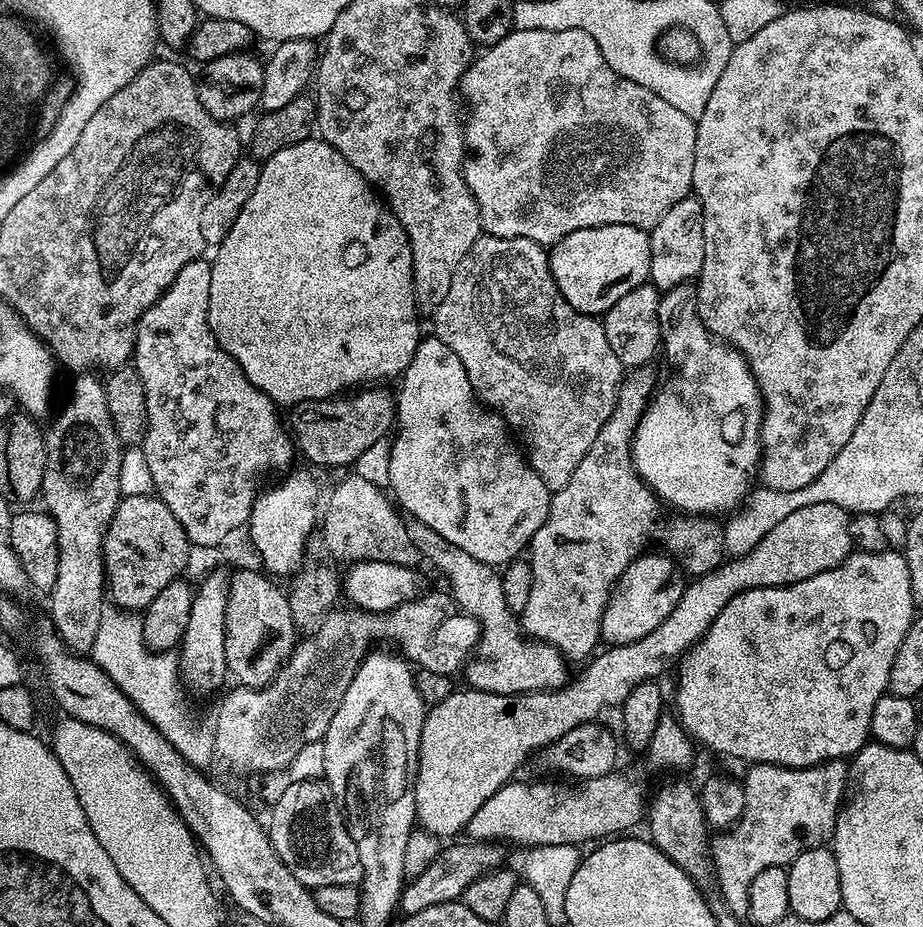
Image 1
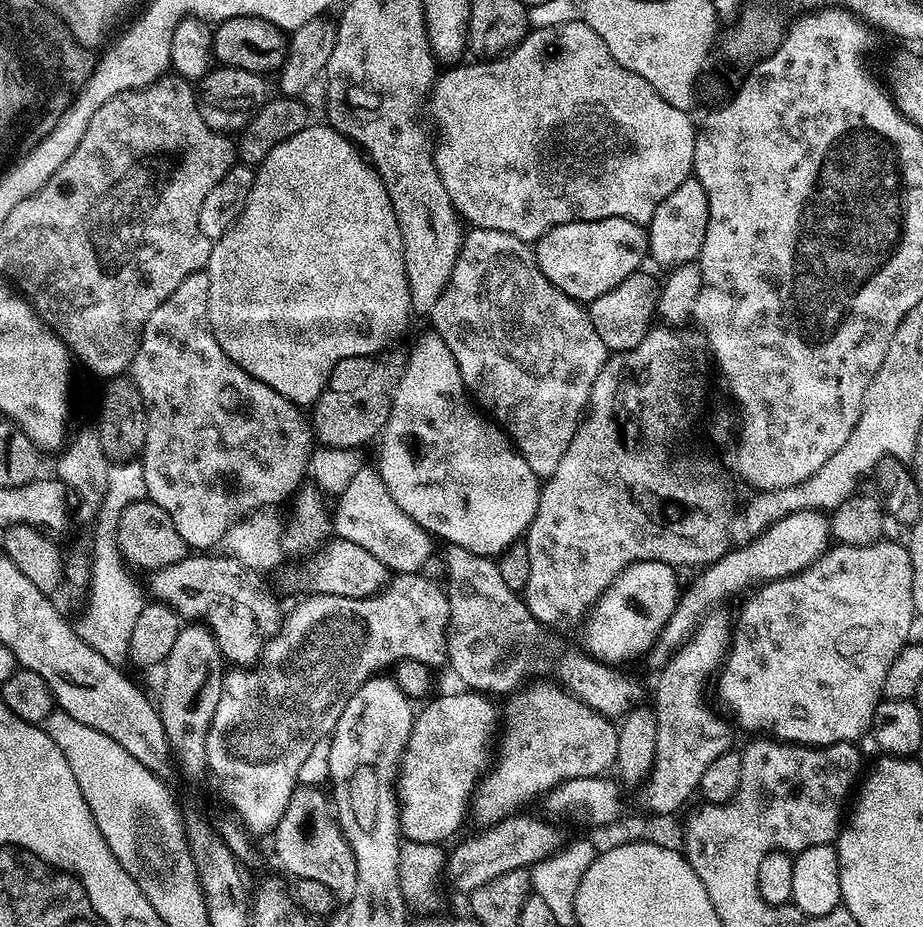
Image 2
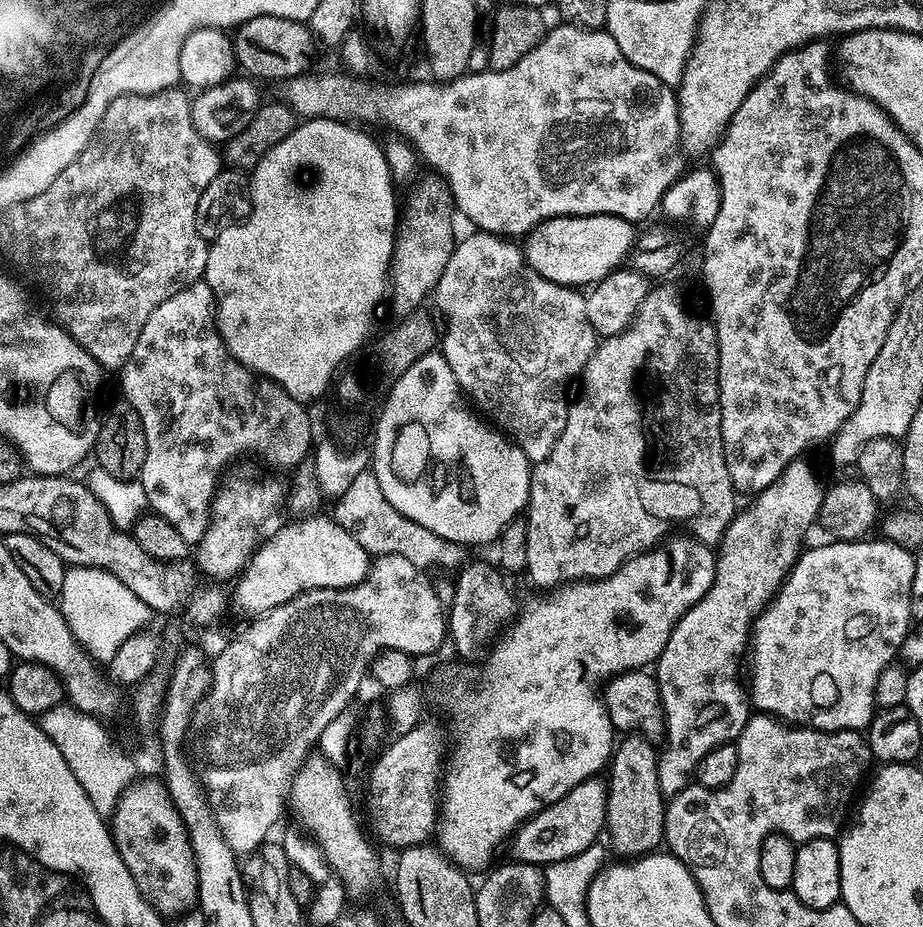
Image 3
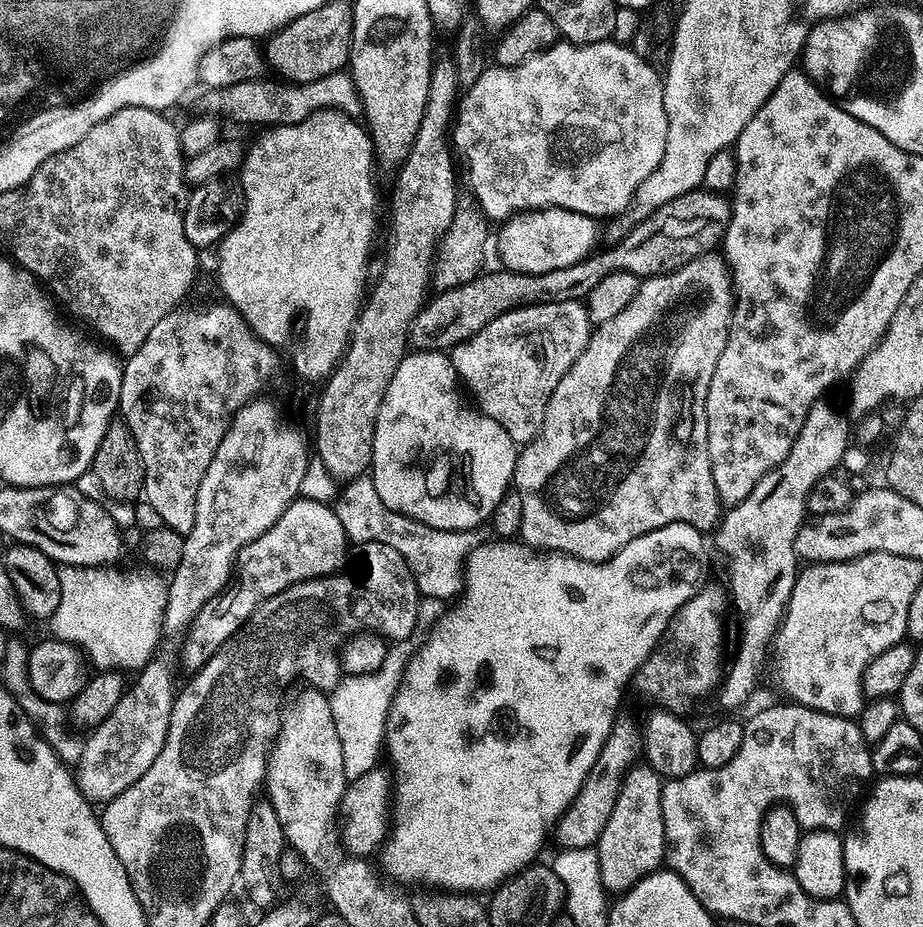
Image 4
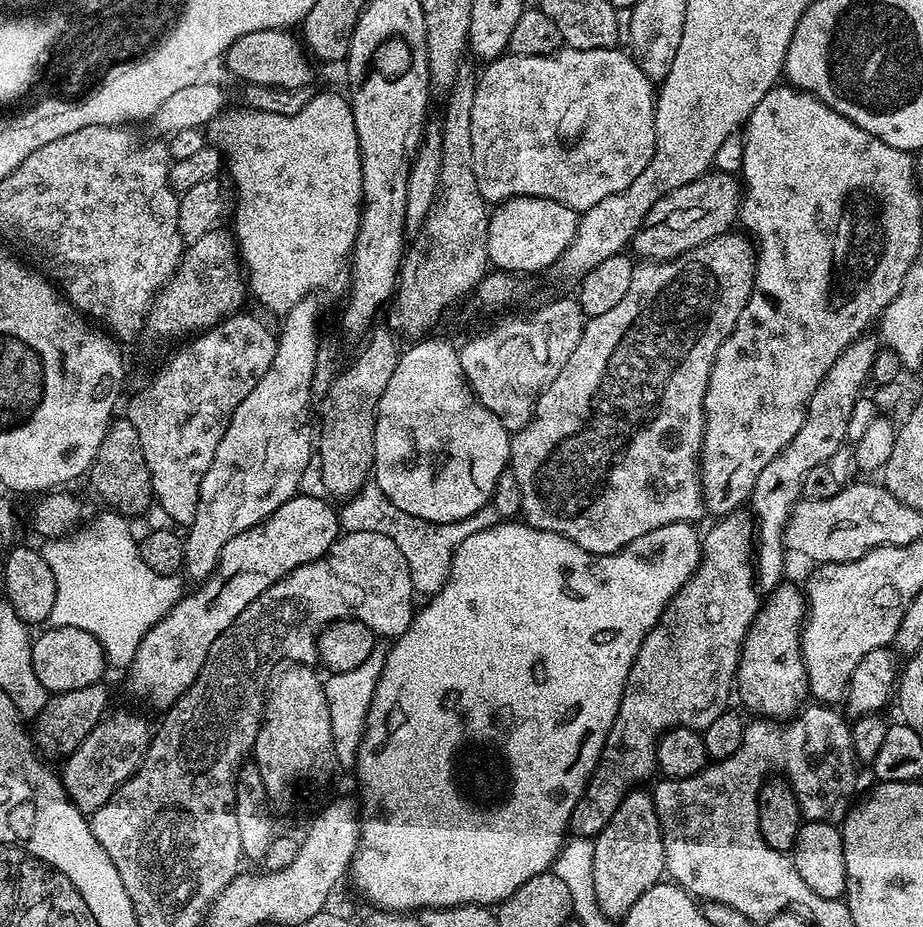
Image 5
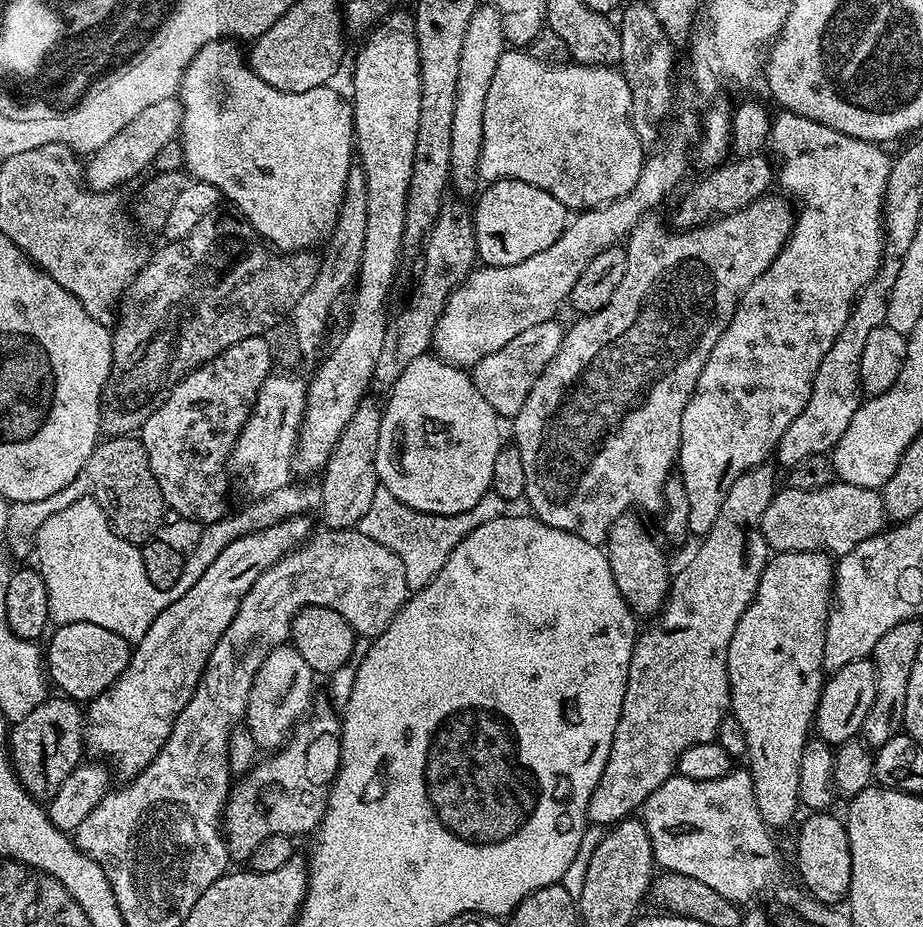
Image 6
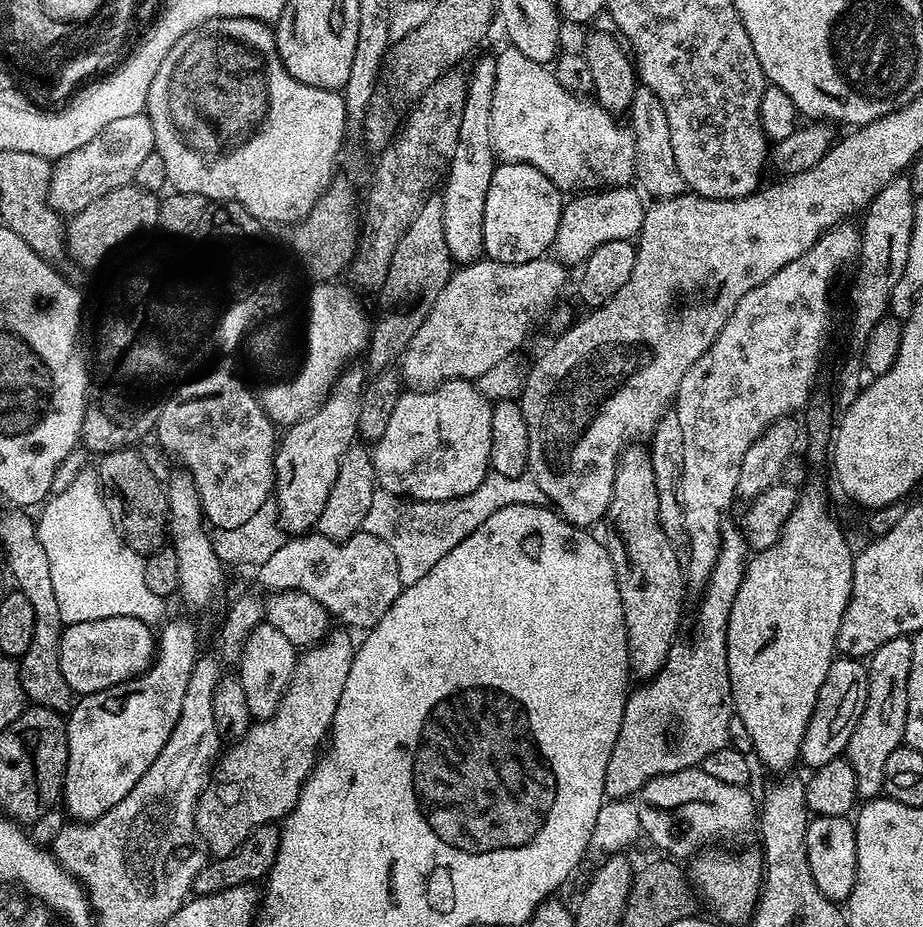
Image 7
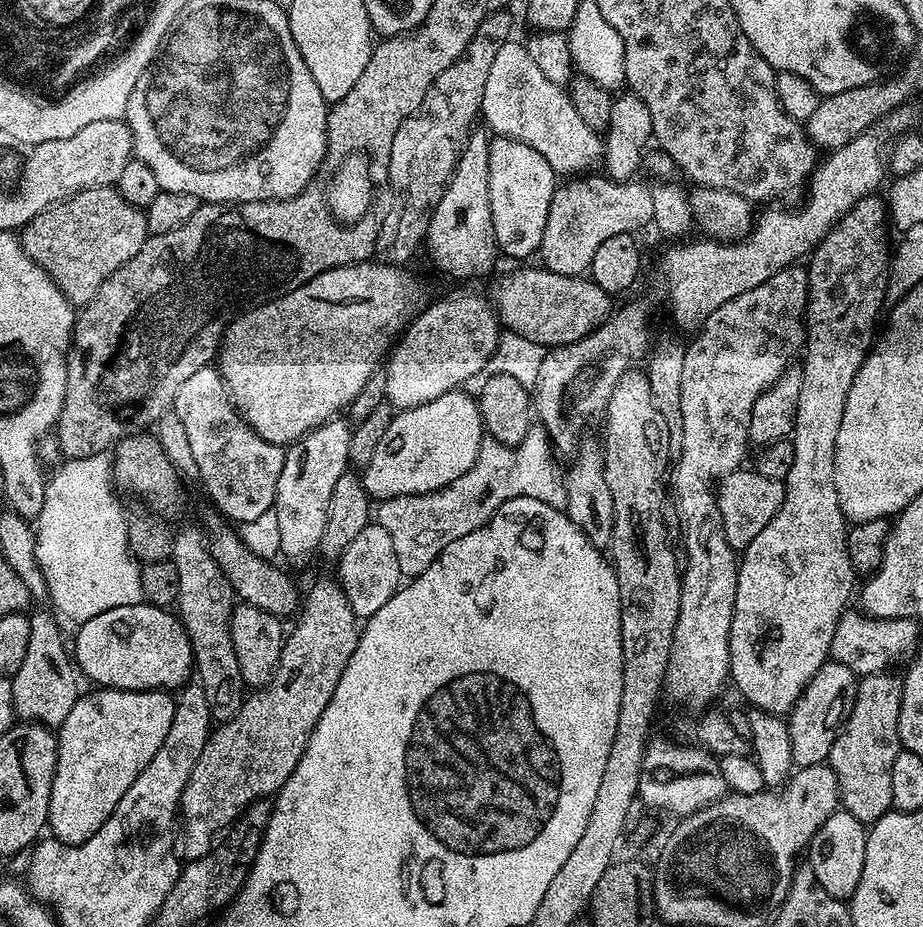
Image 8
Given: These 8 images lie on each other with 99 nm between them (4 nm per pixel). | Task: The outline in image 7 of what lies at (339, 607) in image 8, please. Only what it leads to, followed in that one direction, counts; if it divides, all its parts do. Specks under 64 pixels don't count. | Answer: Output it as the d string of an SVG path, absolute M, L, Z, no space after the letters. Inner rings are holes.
M348 630L340 631L344 632L329 631L323 642L299 653L292 680L284 691L277 712L268 720L256 720L244 737L235 741L229 747L232 749L229 752L227 749L219 757L214 775L204 787L196 807L196 835L199 843L204 843L203 847L209 853L213 852L213 857L233 856L238 846L242 846L242 842L250 838L250 834L259 824L283 821L290 814L290 810L294 810L302 786L316 766L316 747L320 743L323 745L331 733L334 710L338 710L338 698L342 698L346 674L350 674L350 662L356 653L354 640L352 644L353 633Z

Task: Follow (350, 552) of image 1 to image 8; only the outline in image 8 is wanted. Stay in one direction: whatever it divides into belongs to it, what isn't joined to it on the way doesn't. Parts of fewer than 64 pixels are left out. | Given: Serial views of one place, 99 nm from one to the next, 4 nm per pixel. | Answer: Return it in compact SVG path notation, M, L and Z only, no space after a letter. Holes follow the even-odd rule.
M533 426L517 448L505 448L496 440L485 439L474 466L466 474L462 474L462 478L450 482L450 486L421 496L399 496L379 501L377 508L380 509L377 512L375 509L374 520L382 526L382 530L386 530L386 534L390 534L390 542L394 542L394 554L398 554L401 577L411 578L422 574L422 570L426 570L426 566L430 566L430 562L434 562L438 554L446 550L446 546L450 546L450 542L462 538L462 534L470 534L470 530L478 530L478 526L485 524L496 513L498 506L502 506L502 502L510 498L538 498L538 502L546 502L546 506L566 509L564 476L562 468L556 463L557 457L544 429Z

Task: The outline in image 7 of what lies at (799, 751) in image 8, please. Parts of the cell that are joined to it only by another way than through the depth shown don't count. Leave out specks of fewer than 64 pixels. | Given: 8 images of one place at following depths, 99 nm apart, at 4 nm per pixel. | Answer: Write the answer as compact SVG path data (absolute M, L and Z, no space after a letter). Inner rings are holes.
M840 656L833 659L830 670L826 674L826 682L822 682L822 690L818 694L818 702L814 706L814 714L806 726L806 734L802 738L799 759L815 770L826 766L826 762L841 759L848 751L850 734L854 734L854 726L858 726L858 718L862 718L862 710L868 697L868 669L859 659L851 656Z

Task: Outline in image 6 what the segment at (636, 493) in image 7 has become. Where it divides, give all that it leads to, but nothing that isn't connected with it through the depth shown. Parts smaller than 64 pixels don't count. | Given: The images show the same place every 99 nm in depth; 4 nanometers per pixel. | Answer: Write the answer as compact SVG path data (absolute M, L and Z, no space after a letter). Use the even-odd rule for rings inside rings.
M636 514L619 516L608 531L606 551L614 582L629 608L637 617L652 618L664 607L664 601L668 598L670 571L663 550L656 545L655 538L648 533L647 526L639 518Z

